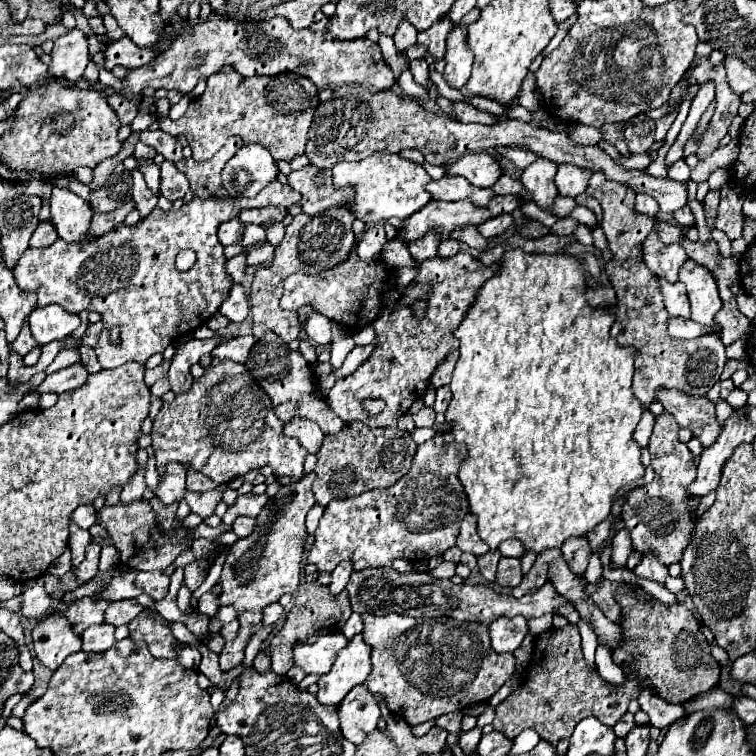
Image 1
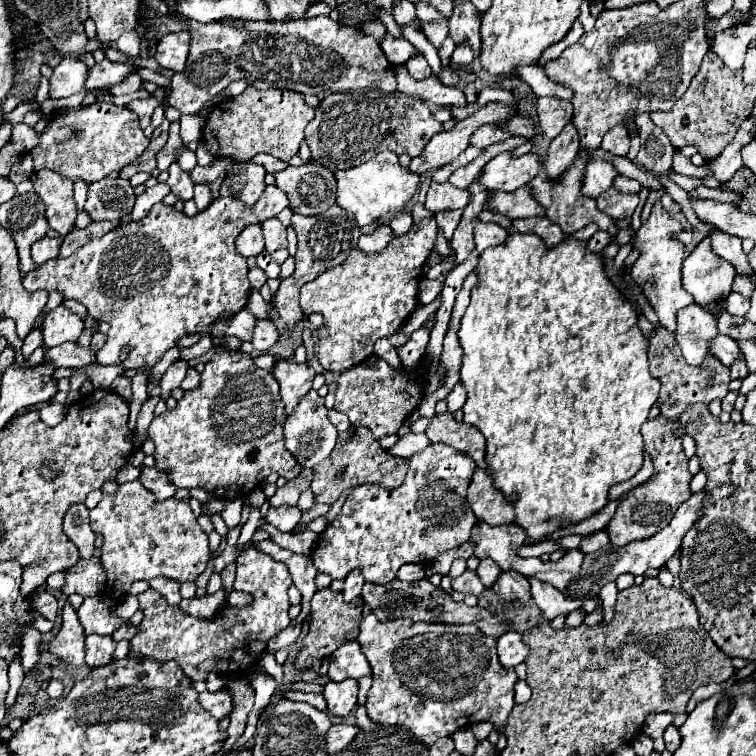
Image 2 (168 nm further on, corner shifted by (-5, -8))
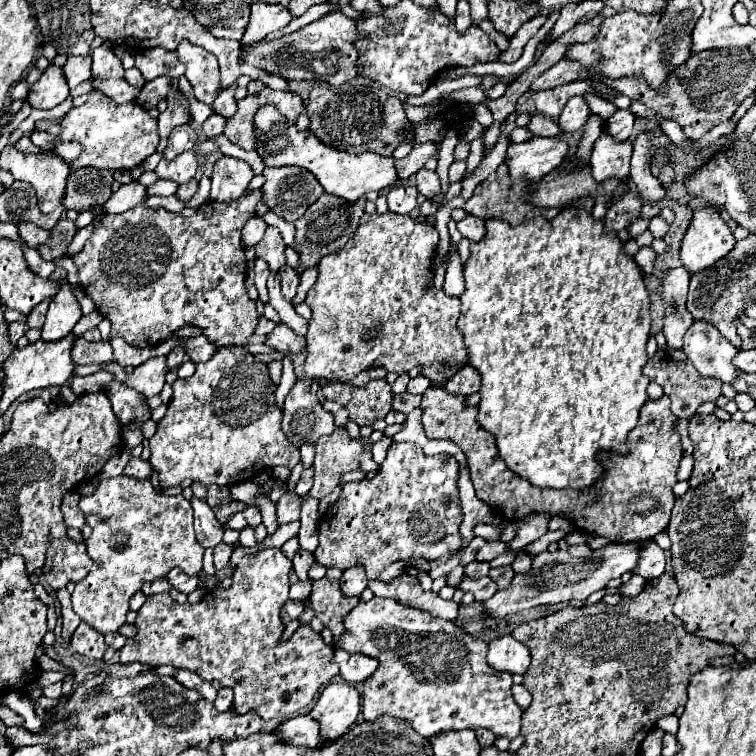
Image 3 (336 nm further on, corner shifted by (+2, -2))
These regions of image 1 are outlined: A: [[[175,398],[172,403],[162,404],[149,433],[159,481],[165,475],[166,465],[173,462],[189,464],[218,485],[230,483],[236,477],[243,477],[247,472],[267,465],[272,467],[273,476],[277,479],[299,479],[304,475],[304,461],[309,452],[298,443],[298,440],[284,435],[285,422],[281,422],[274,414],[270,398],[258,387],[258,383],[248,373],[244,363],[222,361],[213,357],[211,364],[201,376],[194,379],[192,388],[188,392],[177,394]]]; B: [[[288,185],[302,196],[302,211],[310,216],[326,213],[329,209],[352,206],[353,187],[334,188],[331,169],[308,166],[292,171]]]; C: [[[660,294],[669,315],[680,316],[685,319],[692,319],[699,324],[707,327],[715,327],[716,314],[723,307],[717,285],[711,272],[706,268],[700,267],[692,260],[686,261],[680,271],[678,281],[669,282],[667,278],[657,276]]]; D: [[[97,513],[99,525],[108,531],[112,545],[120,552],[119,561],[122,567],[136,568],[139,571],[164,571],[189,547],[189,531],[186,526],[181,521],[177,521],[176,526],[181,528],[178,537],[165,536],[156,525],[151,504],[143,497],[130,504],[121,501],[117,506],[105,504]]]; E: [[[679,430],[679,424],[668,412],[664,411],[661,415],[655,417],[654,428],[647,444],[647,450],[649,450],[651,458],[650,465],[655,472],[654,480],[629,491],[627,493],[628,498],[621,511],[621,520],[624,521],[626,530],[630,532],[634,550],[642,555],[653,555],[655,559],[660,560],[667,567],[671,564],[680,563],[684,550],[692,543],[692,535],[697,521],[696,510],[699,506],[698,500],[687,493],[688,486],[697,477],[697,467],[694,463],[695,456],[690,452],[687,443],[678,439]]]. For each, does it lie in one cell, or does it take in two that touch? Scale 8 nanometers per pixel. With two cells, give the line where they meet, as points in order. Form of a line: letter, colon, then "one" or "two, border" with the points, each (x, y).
A: one
B: one
C: two, border (678, 281), (685, 286), (690, 304), (690, 318)
D: one
E: one

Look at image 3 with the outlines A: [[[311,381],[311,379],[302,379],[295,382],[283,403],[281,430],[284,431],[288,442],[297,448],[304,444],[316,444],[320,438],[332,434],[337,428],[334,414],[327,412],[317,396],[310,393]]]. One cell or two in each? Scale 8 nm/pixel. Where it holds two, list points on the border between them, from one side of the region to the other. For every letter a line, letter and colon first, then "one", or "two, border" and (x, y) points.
A: one

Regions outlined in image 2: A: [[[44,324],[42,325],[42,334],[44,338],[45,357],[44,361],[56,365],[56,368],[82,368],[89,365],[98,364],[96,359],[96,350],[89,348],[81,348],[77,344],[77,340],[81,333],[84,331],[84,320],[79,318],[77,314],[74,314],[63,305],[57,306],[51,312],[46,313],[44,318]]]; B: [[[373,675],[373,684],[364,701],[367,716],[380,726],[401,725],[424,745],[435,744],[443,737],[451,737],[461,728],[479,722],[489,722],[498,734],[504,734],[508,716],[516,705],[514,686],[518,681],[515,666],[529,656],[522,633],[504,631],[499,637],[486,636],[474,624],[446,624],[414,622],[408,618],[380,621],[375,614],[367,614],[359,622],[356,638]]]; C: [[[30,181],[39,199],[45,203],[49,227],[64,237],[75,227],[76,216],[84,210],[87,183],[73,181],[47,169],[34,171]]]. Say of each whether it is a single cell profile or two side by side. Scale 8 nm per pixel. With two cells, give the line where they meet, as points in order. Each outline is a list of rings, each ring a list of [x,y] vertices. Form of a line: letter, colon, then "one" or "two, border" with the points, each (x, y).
A: two, border (76, 341), (69, 340), (46, 349)
B: two, border (497, 637), (495, 651), (498, 661), (504, 667), (512, 667), (514, 669)
C: two, border (74, 181), (73, 198), (77, 214)

